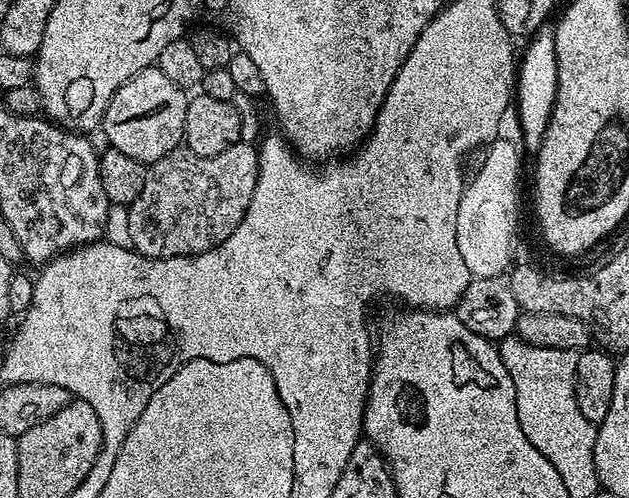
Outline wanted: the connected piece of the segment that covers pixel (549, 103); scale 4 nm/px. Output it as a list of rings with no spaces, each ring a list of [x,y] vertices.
[[[547,22],[531,35],[527,48],[520,56],[514,81],[514,107],[519,120],[520,132],[523,137],[525,153],[537,155],[543,142],[544,132],[551,120],[555,108],[557,65],[555,25]]]

